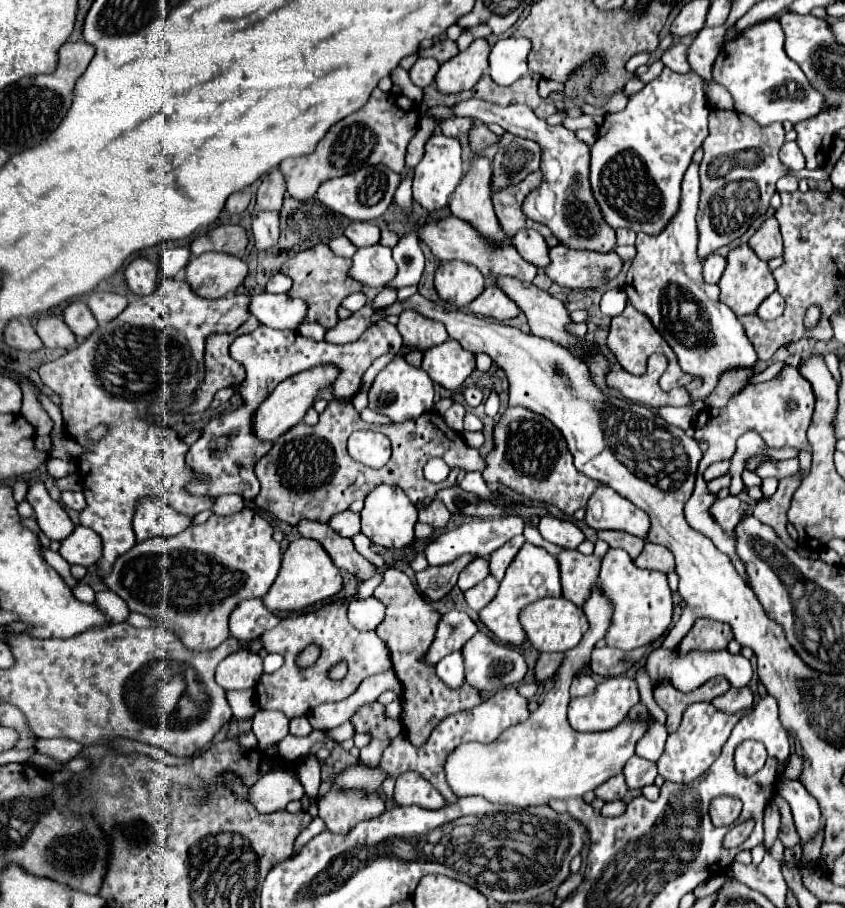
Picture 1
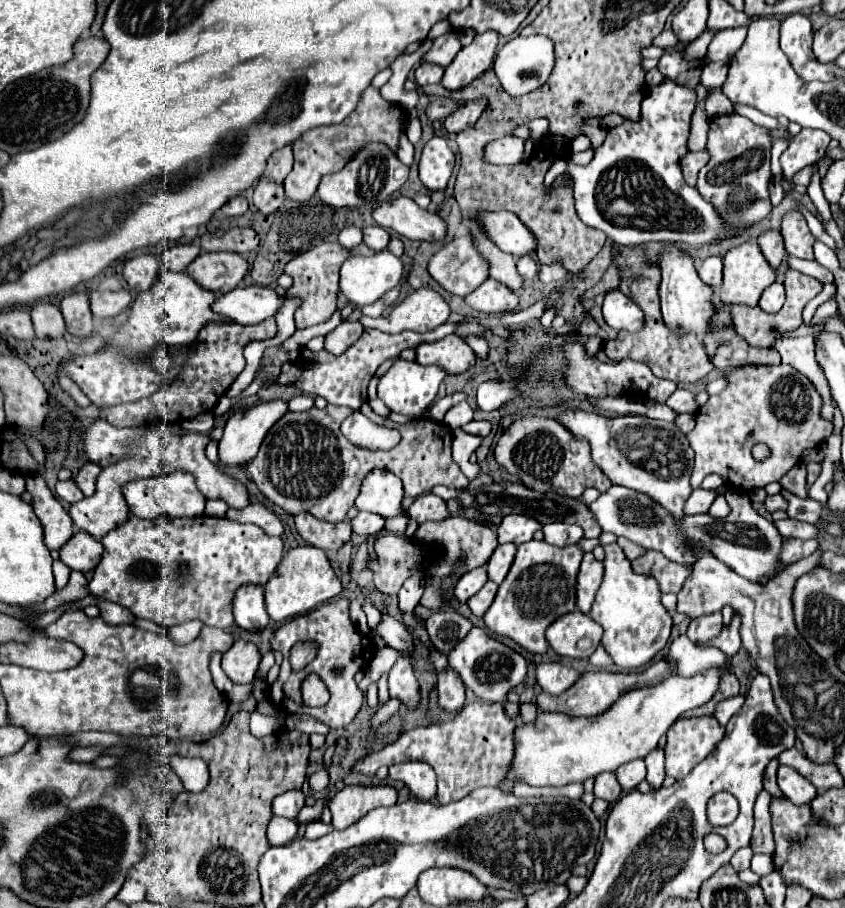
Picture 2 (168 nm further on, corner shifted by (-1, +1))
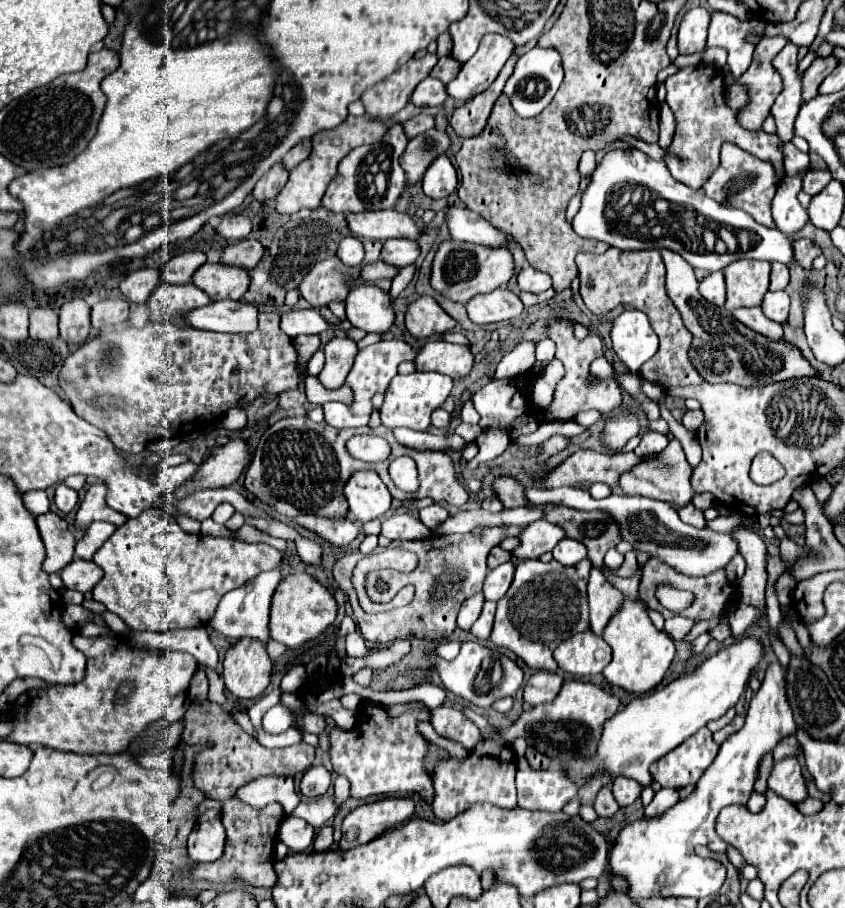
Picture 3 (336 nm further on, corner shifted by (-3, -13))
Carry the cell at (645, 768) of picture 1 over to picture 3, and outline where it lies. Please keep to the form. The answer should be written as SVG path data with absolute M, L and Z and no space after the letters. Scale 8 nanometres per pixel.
M613 778L611 790L613 790L613 796L619 802L619 806L629 806L639 798L643 786L639 782L635 782L633 778Z

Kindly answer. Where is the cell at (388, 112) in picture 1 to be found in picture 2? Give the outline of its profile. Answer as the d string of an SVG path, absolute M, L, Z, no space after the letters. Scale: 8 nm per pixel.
M369 86L361 94L359 104L349 118L345 118L341 124L313 128L309 132L305 132L293 144L295 164L293 164L291 174L283 182L287 198L291 198L295 202L307 202L315 194L315 190L317 190L317 186L319 186L319 182L325 174L333 174L333 172L339 172L341 168L345 168L345 164L349 160L353 160L353 156L363 146L367 146L371 142L387 144L391 148L391 152L397 152L399 136L401 136L401 130L403 130L405 122L407 122L405 108L399 106L399 104L391 104L391 102L383 100L381 94L379 94L379 88Z

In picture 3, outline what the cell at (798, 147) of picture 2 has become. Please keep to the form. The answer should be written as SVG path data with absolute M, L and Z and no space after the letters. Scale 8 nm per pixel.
M803 174L785 178L771 204L771 216L773 216L775 228L787 236L793 236L795 232L799 232L809 220L807 212L797 200L797 192L801 190L801 180L803 180Z

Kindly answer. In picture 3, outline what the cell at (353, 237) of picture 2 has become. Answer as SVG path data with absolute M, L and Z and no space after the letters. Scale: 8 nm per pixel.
M347 236L341 244L339 244L339 260L345 264L345 266L359 266L363 262L363 244L361 240L353 238L353 236Z

